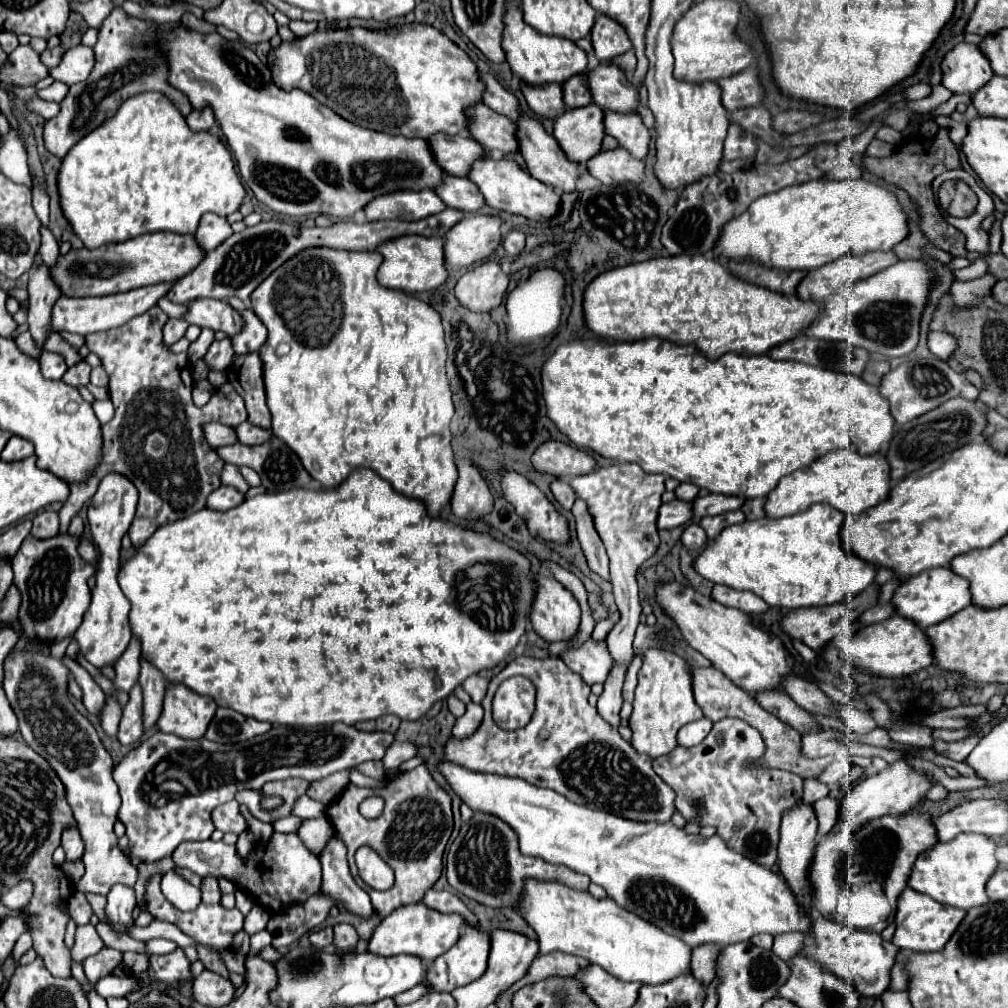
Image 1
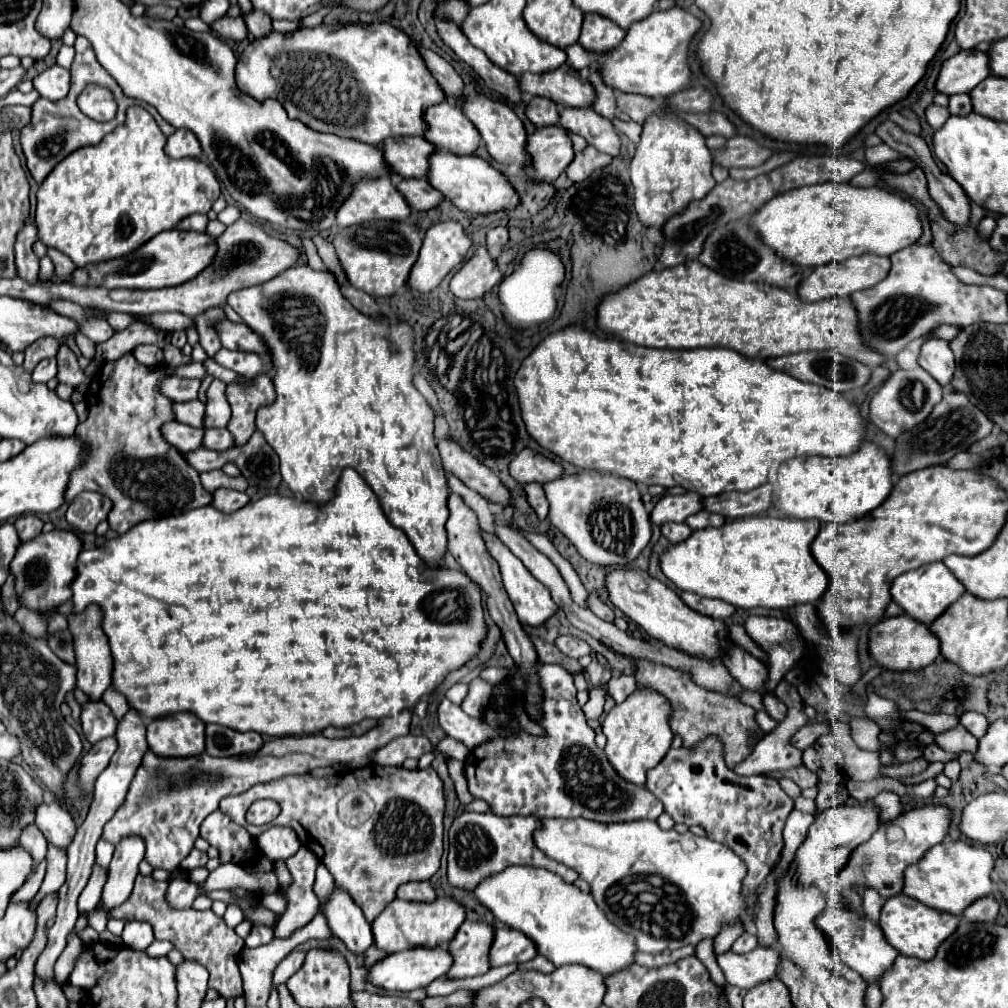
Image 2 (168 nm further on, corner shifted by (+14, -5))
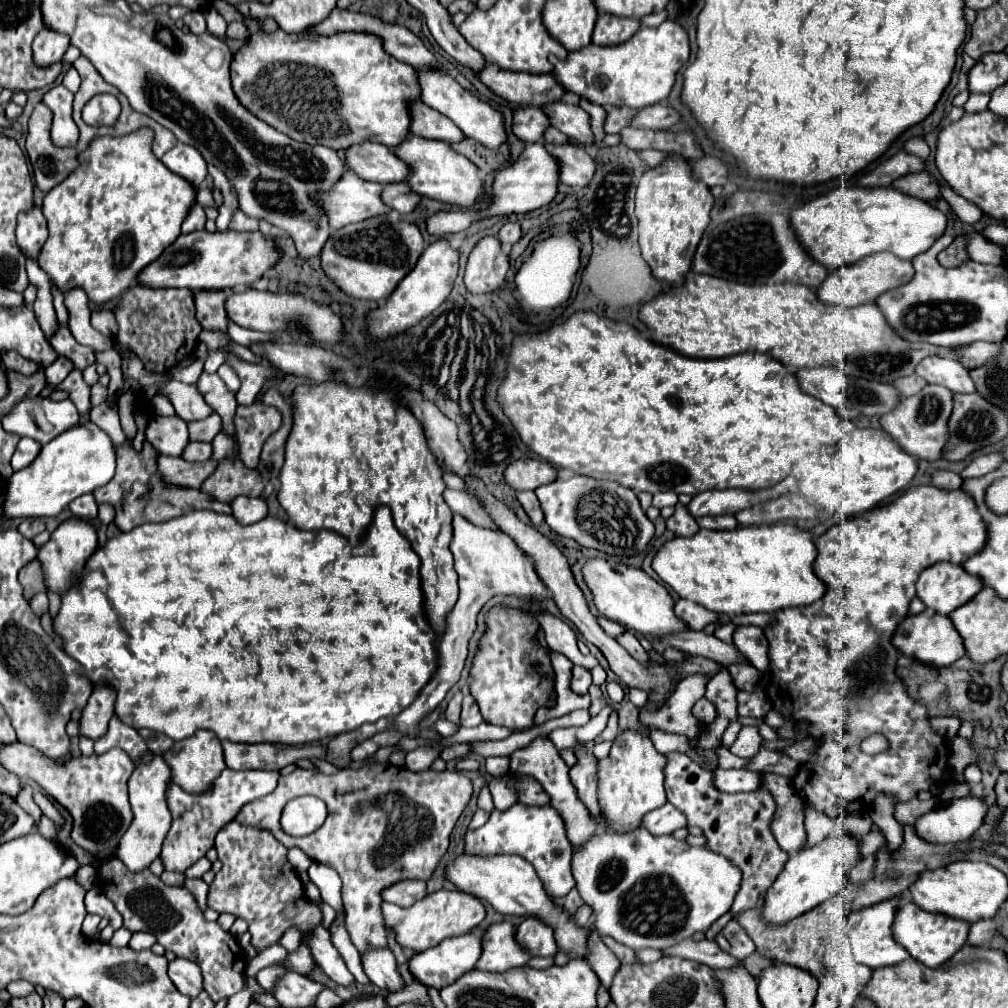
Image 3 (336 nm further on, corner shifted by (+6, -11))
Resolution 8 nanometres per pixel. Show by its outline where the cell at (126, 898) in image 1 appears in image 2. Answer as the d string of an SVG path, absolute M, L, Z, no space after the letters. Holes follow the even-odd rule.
M137 835L123 837L115 845L107 883L101 895L105 911L111 911L113 907L121 905L129 897L133 889L133 881L139 875L139 863L143 861L143 855L145 855L145 843Z

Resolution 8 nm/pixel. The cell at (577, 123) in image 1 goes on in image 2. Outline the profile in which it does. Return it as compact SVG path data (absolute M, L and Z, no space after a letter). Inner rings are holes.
M559 125L539 127L527 137L525 151L531 155L531 169L527 177L533 183L553 183L573 161L571 139Z

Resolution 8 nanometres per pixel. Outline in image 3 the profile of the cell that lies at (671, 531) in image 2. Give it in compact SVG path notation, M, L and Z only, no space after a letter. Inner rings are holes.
M679 503L675 505L675 513L667 519L667 529L677 537L693 537L699 531L695 519Z

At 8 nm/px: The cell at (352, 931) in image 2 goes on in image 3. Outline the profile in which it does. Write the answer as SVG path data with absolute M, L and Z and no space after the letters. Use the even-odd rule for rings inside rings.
M371 947L361 955L363 971L369 977L371 983L375 983L381 989L399 991L403 989L401 975L397 973L395 955L387 947Z

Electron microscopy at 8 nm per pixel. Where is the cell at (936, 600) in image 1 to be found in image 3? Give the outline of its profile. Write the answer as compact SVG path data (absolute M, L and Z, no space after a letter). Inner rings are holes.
M935 563L921 573L917 581L917 597L927 609L949 615L973 599L981 587L983 583L975 575L969 575L961 565Z

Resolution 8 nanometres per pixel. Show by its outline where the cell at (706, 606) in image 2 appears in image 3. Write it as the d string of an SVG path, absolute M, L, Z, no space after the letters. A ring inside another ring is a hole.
M679 599L675 603L675 613L681 617L693 631L701 631L709 623L717 623L719 615L715 611L709 611L697 603L691 603L689 599Z

